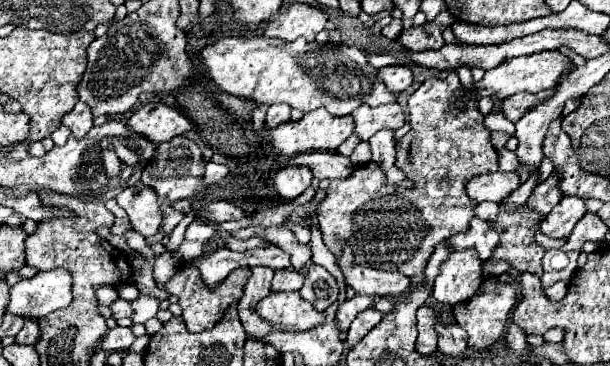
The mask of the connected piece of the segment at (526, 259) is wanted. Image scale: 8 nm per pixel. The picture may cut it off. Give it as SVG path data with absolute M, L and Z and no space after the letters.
M504 202L498 204L500 210L498 210L498 216L496 220L490 220L490 228L494 228L498 234L500 234L500 242L498 246L494 248L494 254L492 254L492 260L504 260L510 264L510 268L514 270L520 270L520 272L530 272L530 274L536 274L536 276L542 276L542 256L546 252L546 248L542 248L536 240L534 240L534 234L540 230L540 216L538 212L532 212L532 208L528 208L528 204L524 206L518 206L514 210L508 210Z

